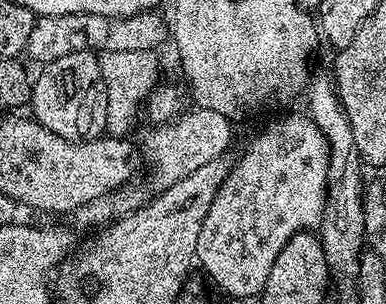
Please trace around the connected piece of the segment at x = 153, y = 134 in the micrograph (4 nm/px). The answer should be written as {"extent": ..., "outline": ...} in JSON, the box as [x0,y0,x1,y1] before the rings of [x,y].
{"extent":[141,108,232,191],"outline":[[[191,108],[177,118],[151,128],[143,146],[141,142],[141,158],[151,165],[152,191],[167,190],[177,184],[177,180],[193,176],[193,172],[209,164],[209,160],[224,157],[231,146],[231,126],[232,119],[221,116],[221,112]]]}

